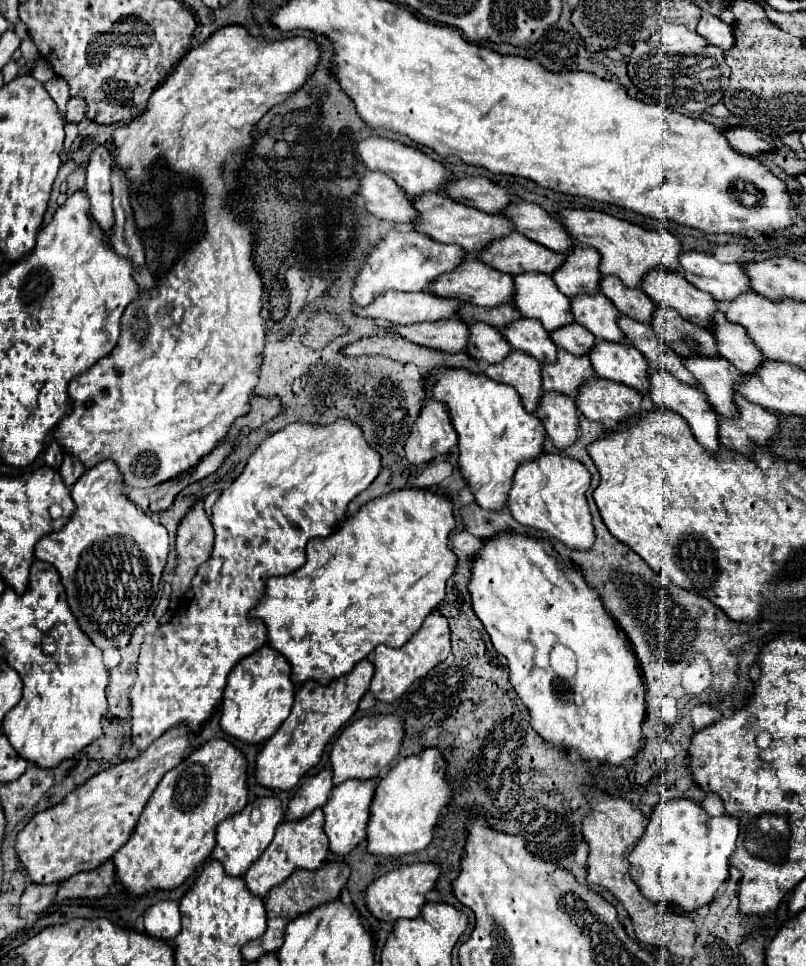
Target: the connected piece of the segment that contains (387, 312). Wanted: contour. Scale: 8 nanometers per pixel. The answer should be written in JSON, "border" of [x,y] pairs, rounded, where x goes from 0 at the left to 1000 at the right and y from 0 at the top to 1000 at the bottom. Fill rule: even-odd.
{"border":[[[483,300],[465,308],[458,317],[448,319],[438,315],[438,325],[448,329],[463,329],[468,333],[485,335],[517,335],[530,331],[562,329],[567,313],[557,308],[540,308],[535,302],[490,302]]]}

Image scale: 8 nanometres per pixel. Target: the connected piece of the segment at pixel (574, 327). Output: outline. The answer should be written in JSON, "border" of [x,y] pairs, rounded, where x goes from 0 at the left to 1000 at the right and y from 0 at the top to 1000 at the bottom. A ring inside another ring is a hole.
{"border":[[[708,333],[706,337],[696,337],[694,342],[686,342],[684,352],[691,356],[691,360],[706,362],[708,366],[716,366],[716,369],[728,366],[738,356],[738,348],[728,340],[718,337],[716,333]]]}

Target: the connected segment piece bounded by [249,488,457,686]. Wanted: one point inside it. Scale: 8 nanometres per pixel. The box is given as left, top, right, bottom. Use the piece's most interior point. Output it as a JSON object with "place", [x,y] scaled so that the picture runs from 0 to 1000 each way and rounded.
{"place":[463,601]}

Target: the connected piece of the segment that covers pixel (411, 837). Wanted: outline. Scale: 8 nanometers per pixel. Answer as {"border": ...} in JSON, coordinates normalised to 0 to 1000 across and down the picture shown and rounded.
{"border":[[[530,774],[517,783],[495,787],[465,814],[455,851],[455,880],[475,886],[500,886],[525,880],[542,855],[547,836],[557,830],[560,816],[552,807],[552,789],[545,776]]]}

